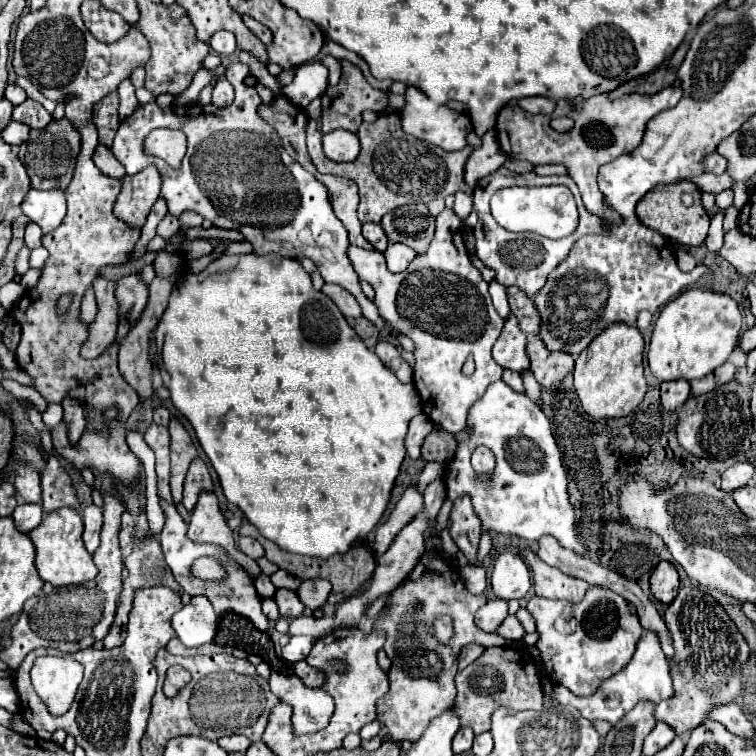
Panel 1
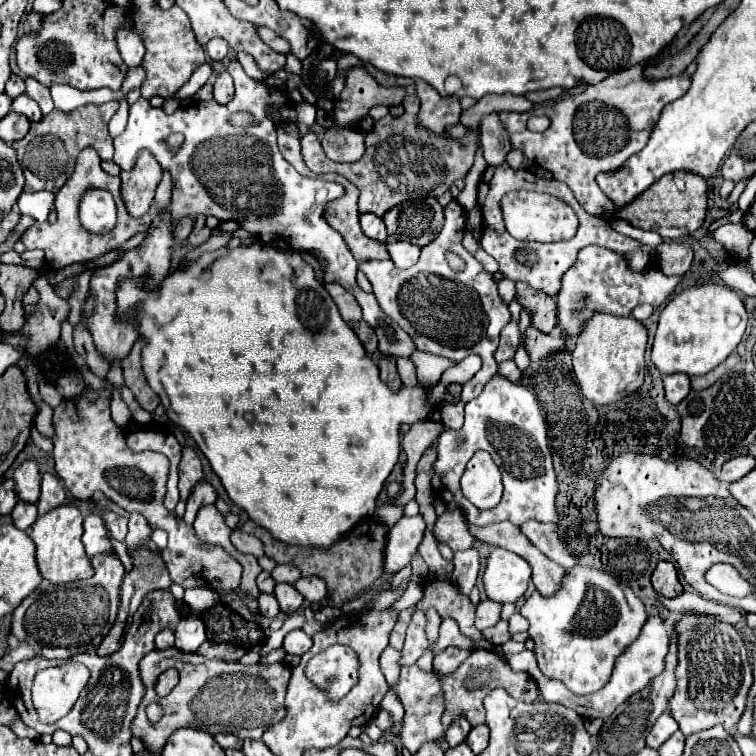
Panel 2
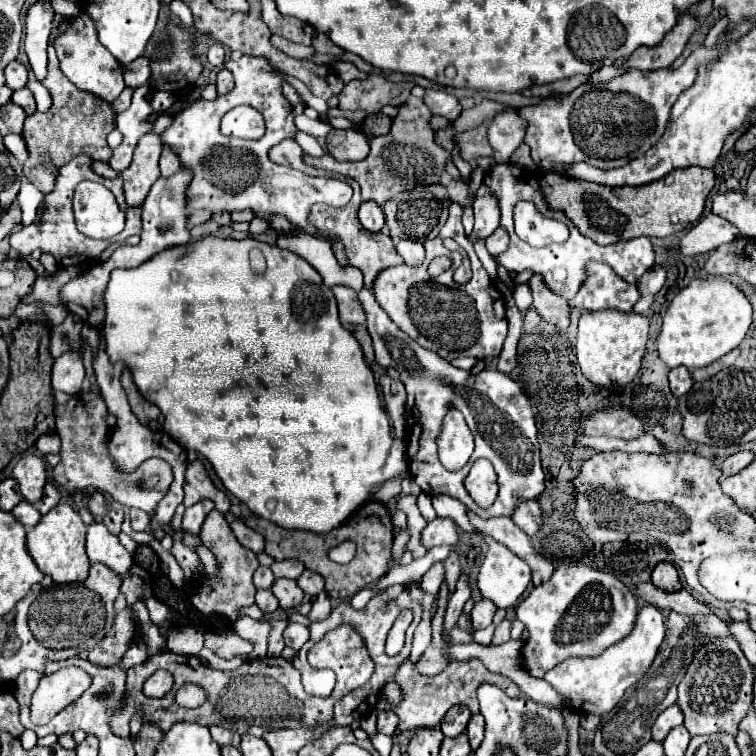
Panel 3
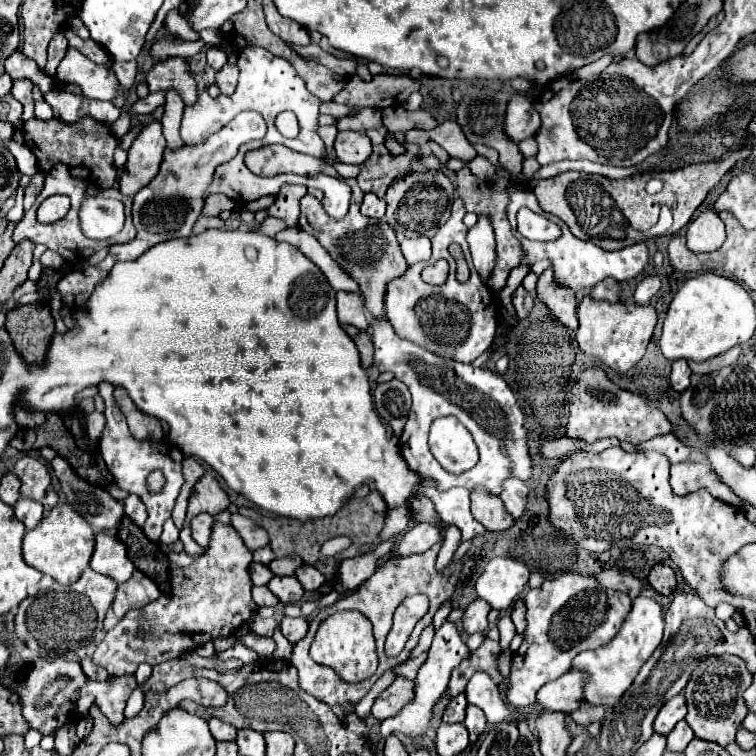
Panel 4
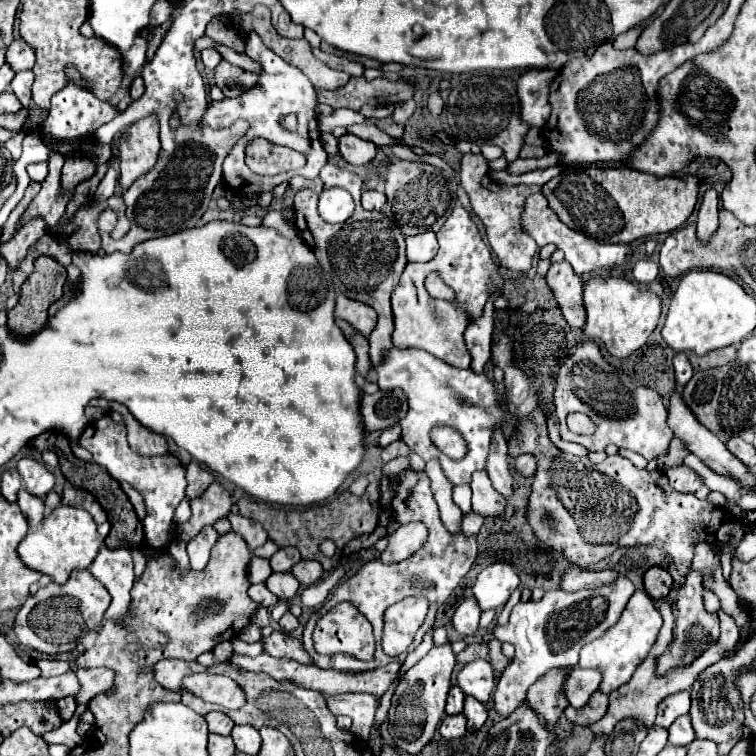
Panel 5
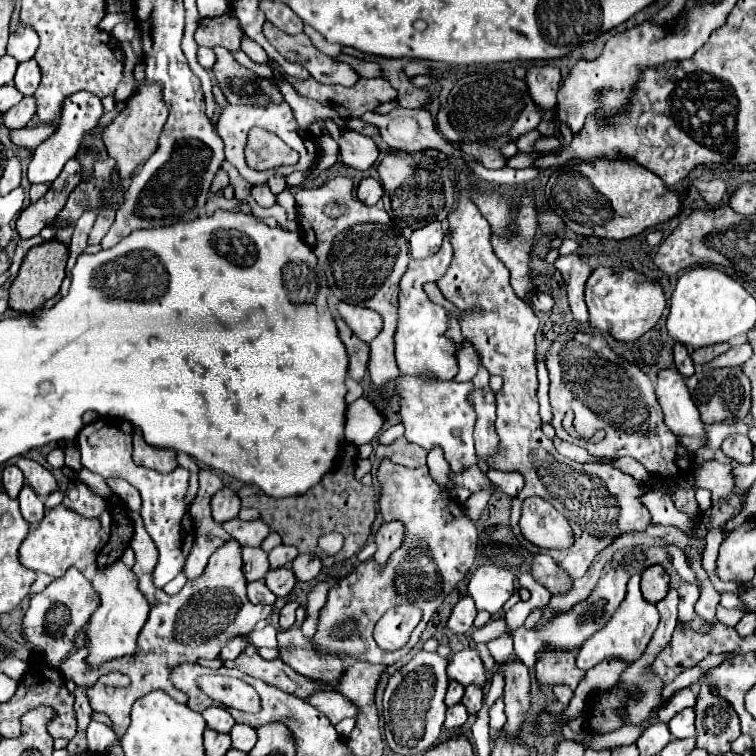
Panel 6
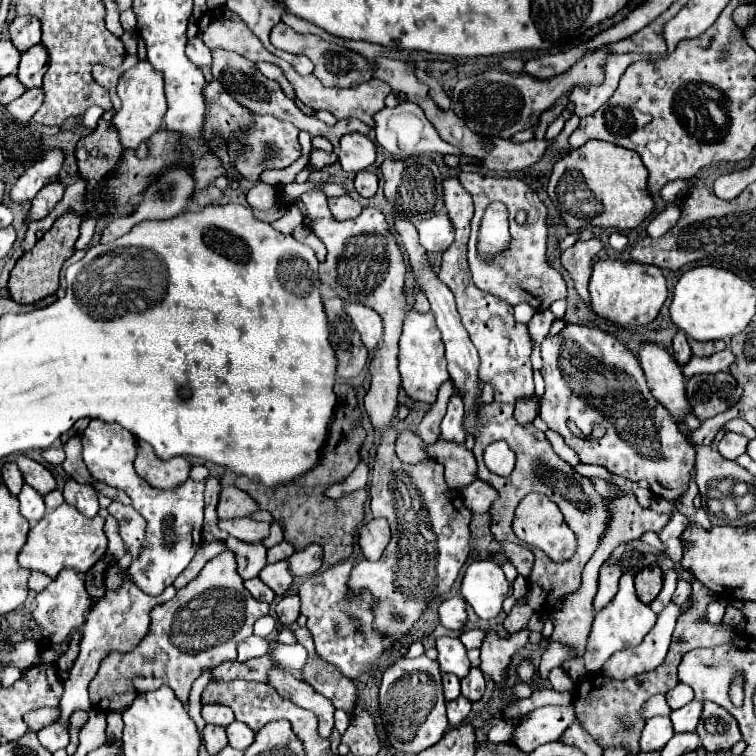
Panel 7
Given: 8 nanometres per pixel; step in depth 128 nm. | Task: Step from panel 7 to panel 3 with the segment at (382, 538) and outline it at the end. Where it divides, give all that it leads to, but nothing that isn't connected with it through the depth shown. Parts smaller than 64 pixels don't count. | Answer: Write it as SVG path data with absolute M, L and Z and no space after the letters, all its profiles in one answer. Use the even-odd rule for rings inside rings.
M436 518L422 532L422 544L428 550L434 546L456 546L458 540L458 526L452 518Z

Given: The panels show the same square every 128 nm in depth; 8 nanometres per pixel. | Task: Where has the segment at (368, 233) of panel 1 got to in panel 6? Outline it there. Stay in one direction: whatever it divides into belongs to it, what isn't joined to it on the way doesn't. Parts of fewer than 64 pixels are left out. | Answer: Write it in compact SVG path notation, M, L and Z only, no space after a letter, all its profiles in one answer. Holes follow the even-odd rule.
M364 178L360 184L358 184L358 198L362 200L362 204L366 206L374 206L380 198L382 198L382 186L374 180L374 178Z

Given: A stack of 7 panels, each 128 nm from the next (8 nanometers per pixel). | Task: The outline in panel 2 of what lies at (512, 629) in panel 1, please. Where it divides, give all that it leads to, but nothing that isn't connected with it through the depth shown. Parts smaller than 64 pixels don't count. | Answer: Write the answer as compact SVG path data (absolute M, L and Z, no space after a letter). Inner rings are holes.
M500 620L496 626L484 630L484 638L492 644L492 646L500 646L504 642L508 642L512 636L508 632L508 620Z

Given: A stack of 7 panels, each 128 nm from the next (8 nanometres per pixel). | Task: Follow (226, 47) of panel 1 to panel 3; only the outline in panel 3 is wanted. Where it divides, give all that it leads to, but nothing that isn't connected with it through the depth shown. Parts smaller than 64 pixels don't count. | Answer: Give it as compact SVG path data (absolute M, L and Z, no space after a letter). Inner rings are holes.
M212 44L212 46L210 46L210 50L208 50L208 62L210 62L212 66L222 66L224 56L226 56L226 52L224 52L222 44Z

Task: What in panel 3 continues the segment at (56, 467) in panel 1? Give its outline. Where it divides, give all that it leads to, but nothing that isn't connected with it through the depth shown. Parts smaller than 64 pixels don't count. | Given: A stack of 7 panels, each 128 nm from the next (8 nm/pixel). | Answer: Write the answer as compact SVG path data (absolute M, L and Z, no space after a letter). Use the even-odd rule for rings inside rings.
M46 482L46 486L44 486L44 496L42 496L42 500L40 500L38 510L40 510L42 514L46 514L46 512L48 512L50 508L54 508L58 502L60 502L60 492L58 492L58 488L54 486L54 482Z

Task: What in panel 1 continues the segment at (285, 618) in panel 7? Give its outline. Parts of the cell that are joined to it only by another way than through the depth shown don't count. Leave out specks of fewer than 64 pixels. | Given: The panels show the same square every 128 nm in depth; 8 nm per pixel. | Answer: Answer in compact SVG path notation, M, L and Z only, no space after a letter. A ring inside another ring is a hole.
M292 636L290 642L282 648L282 658L286 662L300 662L306 660L308 652L314 646L314 638L312 636Z

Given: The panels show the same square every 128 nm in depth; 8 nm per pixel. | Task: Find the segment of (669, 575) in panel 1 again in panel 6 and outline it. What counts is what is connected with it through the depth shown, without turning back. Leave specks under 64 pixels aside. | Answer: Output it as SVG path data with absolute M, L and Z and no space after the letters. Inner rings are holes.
M650 566L648 570L642 572L642 594L648 602L656 604L660 602L670 590L670 580L668 574L662 566Z

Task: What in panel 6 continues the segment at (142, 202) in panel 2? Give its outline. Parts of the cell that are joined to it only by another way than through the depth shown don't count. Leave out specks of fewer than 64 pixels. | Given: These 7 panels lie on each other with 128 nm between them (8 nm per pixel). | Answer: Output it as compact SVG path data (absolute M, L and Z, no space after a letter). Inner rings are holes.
M140 84L134 92L134 96L126 102L126 108L112 120L112 124L104 130L102 140L108 148L110 158L116 160L116 168L122 180L128 180L134 176L138 168L146 164L146 160L156 152L158 148L158 136L162 132L162 126L166 122L168 108L160 96L160 88L156 84Z

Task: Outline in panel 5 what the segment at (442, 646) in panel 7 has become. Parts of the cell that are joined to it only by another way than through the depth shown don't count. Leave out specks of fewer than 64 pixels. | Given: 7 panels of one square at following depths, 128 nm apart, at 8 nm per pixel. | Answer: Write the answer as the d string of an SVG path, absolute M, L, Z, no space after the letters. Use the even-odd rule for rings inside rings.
M474 660L460 668L458 686L464 690L466 696L474 696L478 702L488 704L496 688L494 668L486 660Z

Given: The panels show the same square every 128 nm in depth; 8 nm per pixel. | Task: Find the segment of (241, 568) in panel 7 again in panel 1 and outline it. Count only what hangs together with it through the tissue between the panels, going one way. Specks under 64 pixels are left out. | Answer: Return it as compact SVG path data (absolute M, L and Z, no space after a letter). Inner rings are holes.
M260 574L260 576L254 580L254 584L256 584L256 590L258 590L258 596L260 596L260 598L272 598L274 592L276 592L274 584L270 582L270 576L266 576L266 574Z

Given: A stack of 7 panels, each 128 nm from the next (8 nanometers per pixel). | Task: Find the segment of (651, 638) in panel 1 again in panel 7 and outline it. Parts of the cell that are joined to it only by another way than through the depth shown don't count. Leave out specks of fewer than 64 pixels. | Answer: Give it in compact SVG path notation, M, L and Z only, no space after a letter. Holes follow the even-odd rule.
M626 572L620 578L620 592L614 596L614 600L596 614L590 636L588 636L588 646L586 646L586 654L584 654L584 662L586 662L586 670L592 672L600 672L602 664L618 650L636 646L644 640L644 636L654 628L656 624L656 614L650 610L648 604L642 604L636 596L636 588L634 588L634 574Z

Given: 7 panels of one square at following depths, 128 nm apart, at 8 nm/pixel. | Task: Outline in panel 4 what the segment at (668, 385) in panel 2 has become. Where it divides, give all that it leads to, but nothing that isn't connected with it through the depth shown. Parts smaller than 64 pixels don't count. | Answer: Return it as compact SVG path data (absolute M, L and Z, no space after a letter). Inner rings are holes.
M676 360L672 362L672 374L670 374L670 384L676 392L684 392L690 386L690 368L686 360Z

